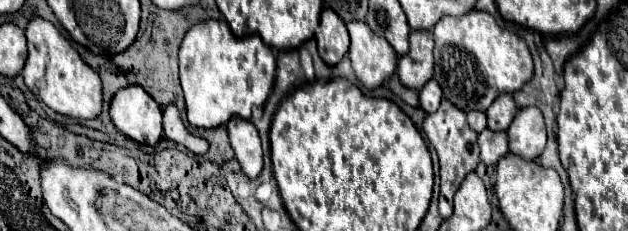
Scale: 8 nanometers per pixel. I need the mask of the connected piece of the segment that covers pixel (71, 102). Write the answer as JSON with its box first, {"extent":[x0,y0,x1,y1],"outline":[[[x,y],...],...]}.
{"extent":[22,17,102,119],"outline":[[[34,17],[26,27],[28,61],[22,69],[26,87],[52,111],[74,119],[96,119],[102,113],[102,81],[98,73],[82,61],[76,49],[46,19]]]}

